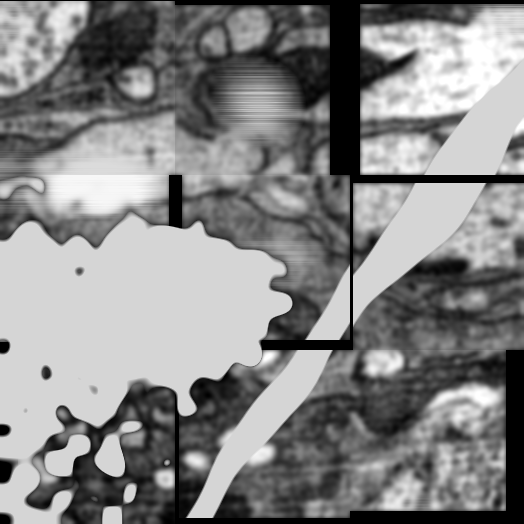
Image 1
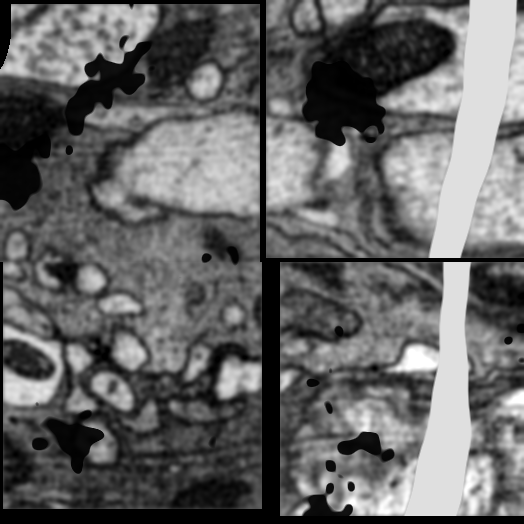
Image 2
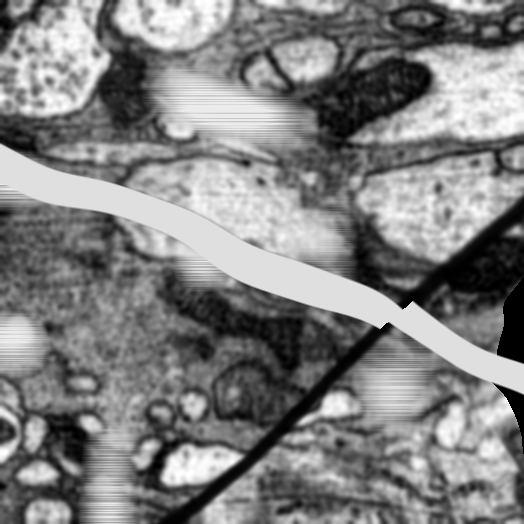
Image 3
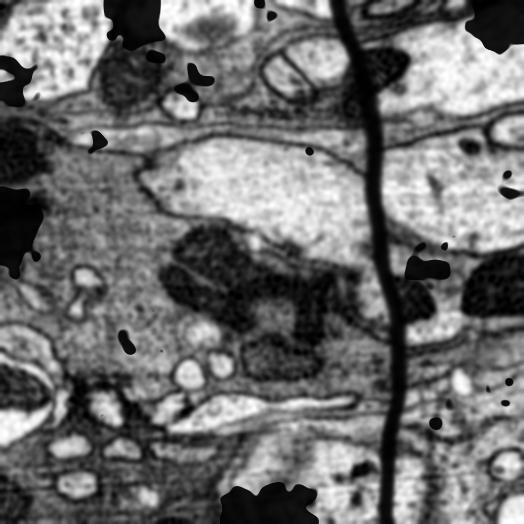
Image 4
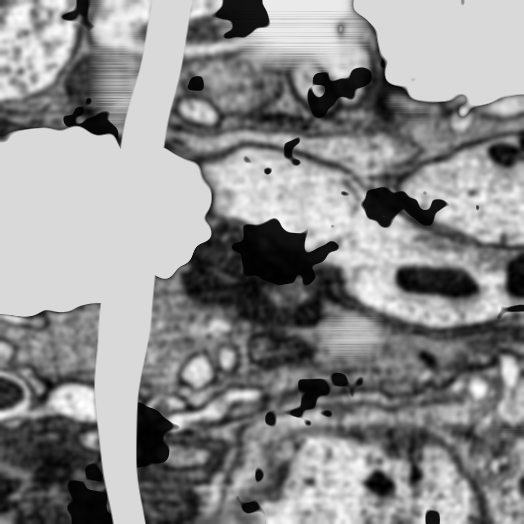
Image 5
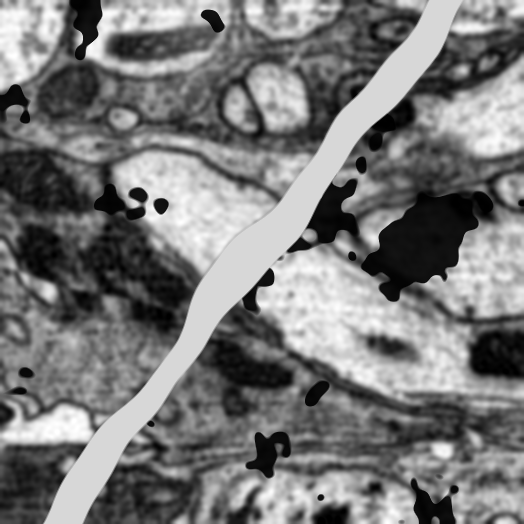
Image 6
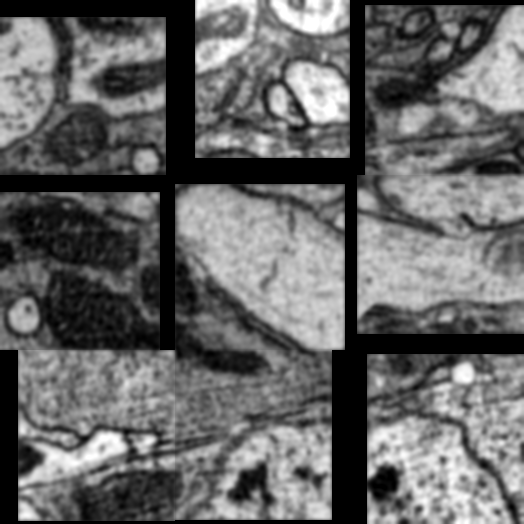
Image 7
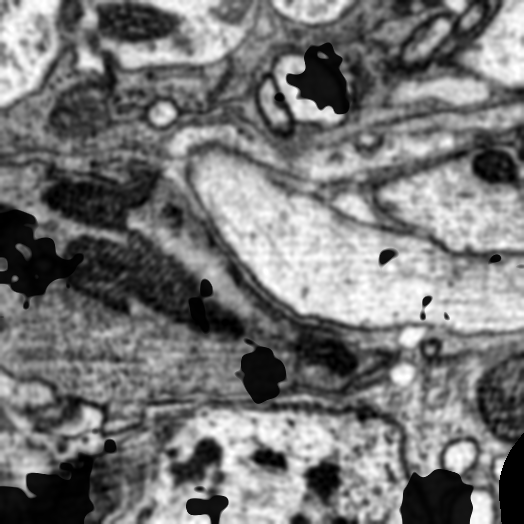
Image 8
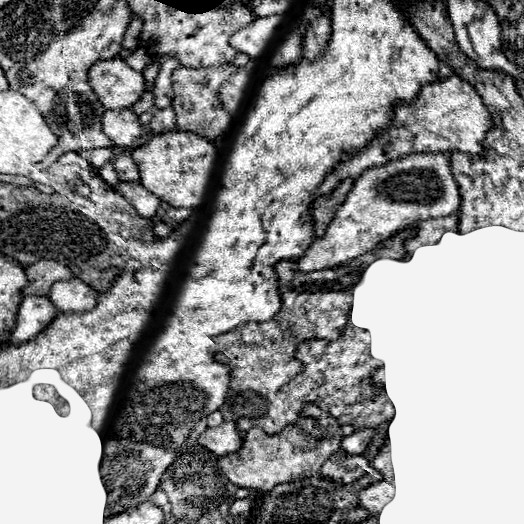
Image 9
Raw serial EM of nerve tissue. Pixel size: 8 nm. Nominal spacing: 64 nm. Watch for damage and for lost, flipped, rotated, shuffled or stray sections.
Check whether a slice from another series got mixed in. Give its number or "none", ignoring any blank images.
9

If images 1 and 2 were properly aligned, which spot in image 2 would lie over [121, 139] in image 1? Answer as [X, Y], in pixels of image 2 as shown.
[180, 132]

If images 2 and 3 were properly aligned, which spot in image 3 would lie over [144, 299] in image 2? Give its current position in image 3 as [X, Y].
[103, 378]

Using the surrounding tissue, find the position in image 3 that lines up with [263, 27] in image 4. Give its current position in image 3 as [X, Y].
[250, 33]

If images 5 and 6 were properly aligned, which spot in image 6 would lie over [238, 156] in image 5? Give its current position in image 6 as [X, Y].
[141, 150]

